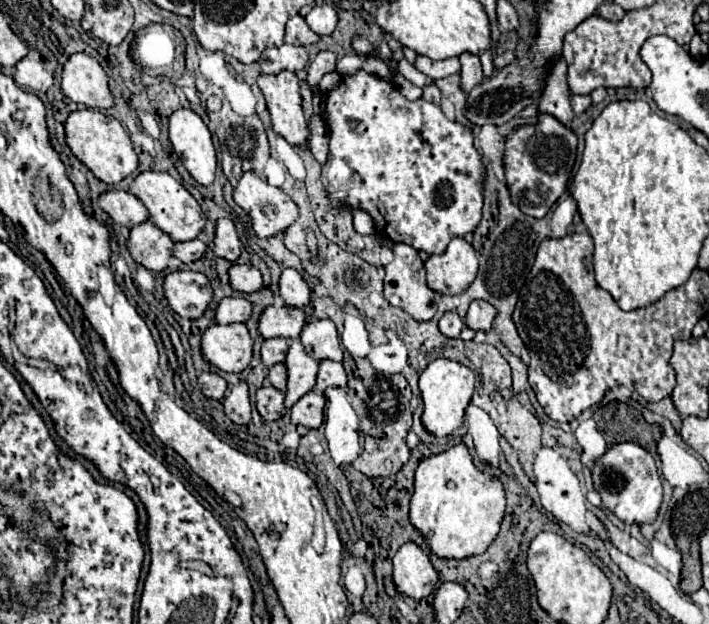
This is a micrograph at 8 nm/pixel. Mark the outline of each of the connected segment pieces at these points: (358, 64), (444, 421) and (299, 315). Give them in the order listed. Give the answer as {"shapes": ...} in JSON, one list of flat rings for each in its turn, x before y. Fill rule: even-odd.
{"shapes":[[[342,56,340,60,338,60,338,64,336,64,336,72,340,74,340,76,348,76,348,74,354,74,354,72,358,72,362,68,362,58,360,56]],[[438,358,430,362,420,376,420,392,424,400,422,424,426,426,426,430,432,432,434,436,448,436,454,430,458,430,464,422,464,412,466,406,470,404,474,386,476,386,476,374,464,364,448,358]],[[270,306,260,316,260,334,264,338,298,338,306,326,306,312,302,308]]]}

